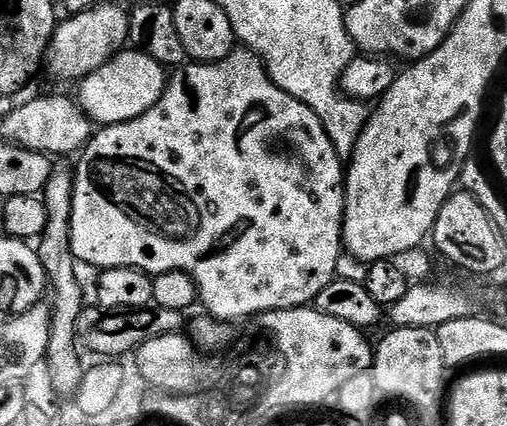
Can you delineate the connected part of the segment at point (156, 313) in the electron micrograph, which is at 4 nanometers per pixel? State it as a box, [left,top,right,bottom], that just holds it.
[77,307,187,359]

